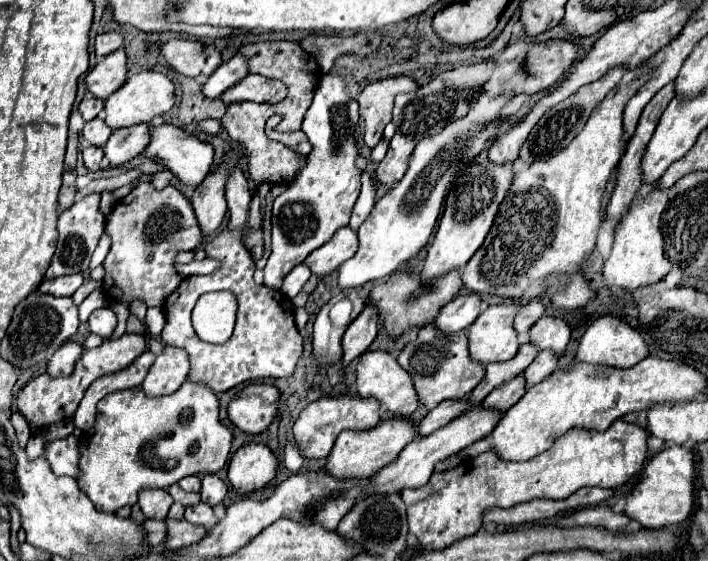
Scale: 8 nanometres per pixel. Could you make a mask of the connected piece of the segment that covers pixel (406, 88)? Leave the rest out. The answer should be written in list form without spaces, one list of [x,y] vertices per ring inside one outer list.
[[[394,76],[394,78],[372,82],[358,94],[356,100],[360,104],[360,116],[366,124],[364,144],[368,148],[374,148],[380,142],[384,126],[392,120],[394,96],[400,92],[414,92],[414,90],[418,90],[418,84],[414,78]]]

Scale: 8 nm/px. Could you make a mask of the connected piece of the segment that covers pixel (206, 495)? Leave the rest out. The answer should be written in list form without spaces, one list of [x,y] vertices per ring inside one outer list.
[[[206,474],[206,476],[202,478],[200,496],[202,496],[202,500],[206,500],[208,504],[212,504],[212,506],[220,504],[220,502],[224,500],[226,492],[228,492],[228,486],[226,486],[216,474]]]

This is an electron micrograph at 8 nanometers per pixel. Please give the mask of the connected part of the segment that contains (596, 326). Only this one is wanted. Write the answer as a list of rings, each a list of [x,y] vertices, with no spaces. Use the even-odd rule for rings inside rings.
[[[600,316],[596,318],[584,336],[580,338],[576,356],[572,362],[588,362],[588,364],[604,364],[604,366],[614,366],[614,368],[630,368],[638,364],[642,358],[648,356],[648,348],[642,340],[642,334],[628,326],[626,322],[614,318],[614,316]]]

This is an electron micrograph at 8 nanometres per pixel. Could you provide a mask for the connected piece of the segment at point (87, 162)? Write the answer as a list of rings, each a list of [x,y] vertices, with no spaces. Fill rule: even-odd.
[[[90,146],[90,148],[86,148],[84,152],[84,166],[88,168],[88,170],[100,170],[100,162],[102,162],[102,158],[104,158],[104,150],[102,148],[96,148],[96,146]]]

